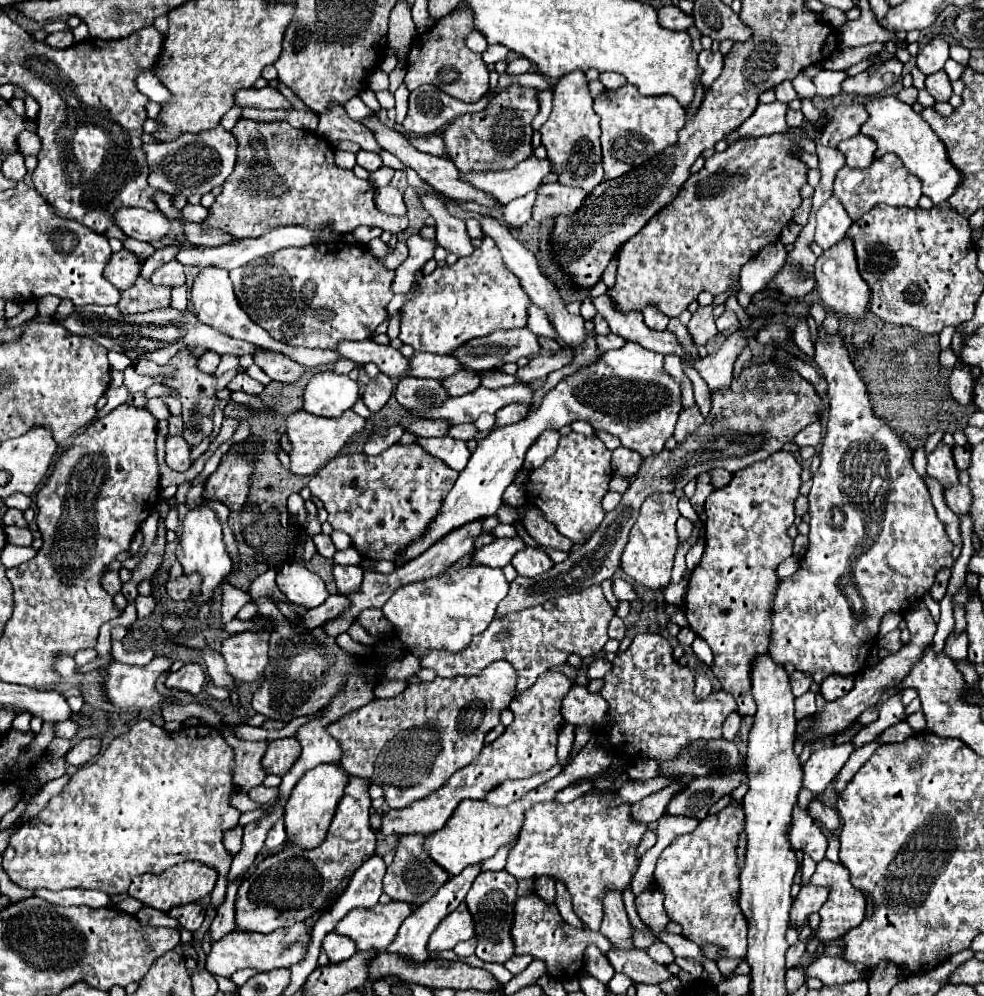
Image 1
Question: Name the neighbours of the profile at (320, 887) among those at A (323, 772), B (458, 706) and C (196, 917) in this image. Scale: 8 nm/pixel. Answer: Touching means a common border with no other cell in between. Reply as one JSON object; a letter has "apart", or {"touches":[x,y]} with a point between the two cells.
{"A":{"touches":[329,824]},"B":{"touches":[361,777]},"C":"apart"}

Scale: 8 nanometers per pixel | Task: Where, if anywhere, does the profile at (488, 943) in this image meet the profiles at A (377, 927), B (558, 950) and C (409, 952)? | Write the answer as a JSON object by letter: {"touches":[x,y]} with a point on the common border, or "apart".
{"A":"apart","B":{"touches":[512,925]},"C":{"touches":[471,886]}}

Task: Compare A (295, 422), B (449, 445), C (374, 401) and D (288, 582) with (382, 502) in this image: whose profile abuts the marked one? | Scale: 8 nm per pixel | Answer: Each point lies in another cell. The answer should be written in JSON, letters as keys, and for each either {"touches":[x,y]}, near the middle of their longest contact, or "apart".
{"A":{"touches":[326,463]},"B":{"touches":[428,451]},"C":"apart","D":"apart"}

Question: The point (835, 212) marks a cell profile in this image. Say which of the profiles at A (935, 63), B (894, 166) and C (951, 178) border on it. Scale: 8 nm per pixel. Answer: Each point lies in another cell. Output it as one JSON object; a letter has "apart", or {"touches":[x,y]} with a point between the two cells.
{"A":"apart","B":{"touches":[843,206]},"C":"apart"}

